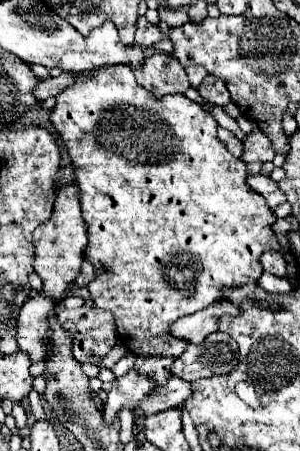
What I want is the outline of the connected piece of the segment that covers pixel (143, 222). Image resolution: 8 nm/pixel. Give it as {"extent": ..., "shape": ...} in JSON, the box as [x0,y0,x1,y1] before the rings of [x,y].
{"extent":[51,65,283,357],"shape":[[[113,65],[107,69],[101,69],[93,77],[79,77],[73,87],[67,87],[63,93],[57,95],[57,105],[51,111],[51,121],[53,127],[61,133],[67,151],[71,155],[71,161],[75,165],[75,183],[81,191],[81,211],[83,219],[87,223],[87,233],[89,233],[89,245],[85,249],[85,257],[95,263],[95,265],[105,265],[109,273],[99,275],[99,279],[89,283],[89,293],[99,309],[107,309],[115,315],[115,325],[117,325],[117,335],[121,343],[133,353],[141,357],[165,357],[173,355],[179,357],[181,351],[187,347],[185,339],[177,339],[171,335],[171,325],[191,313],[197,313],[211,301],[217,301],[223,297],[225,289],[237,289],[247,283],[257,283],[263,267],[261,267],[261,255],[269,249],[283,253],[283,247],[275,239],[275,233],[271,225],[277,221],[275,213],[269,209],[267,201],[259,197],[249,185],[247,185],[247,165],[243,165],[241,159],[233,157],[225,143],[217,139],[217,121],[213,115],[205,113],[199,103],[187,99],[185,95],[165,95],[165,97],[155,97],[151,91],[141,87],[133,75],[133,71],[127,65]]]}

